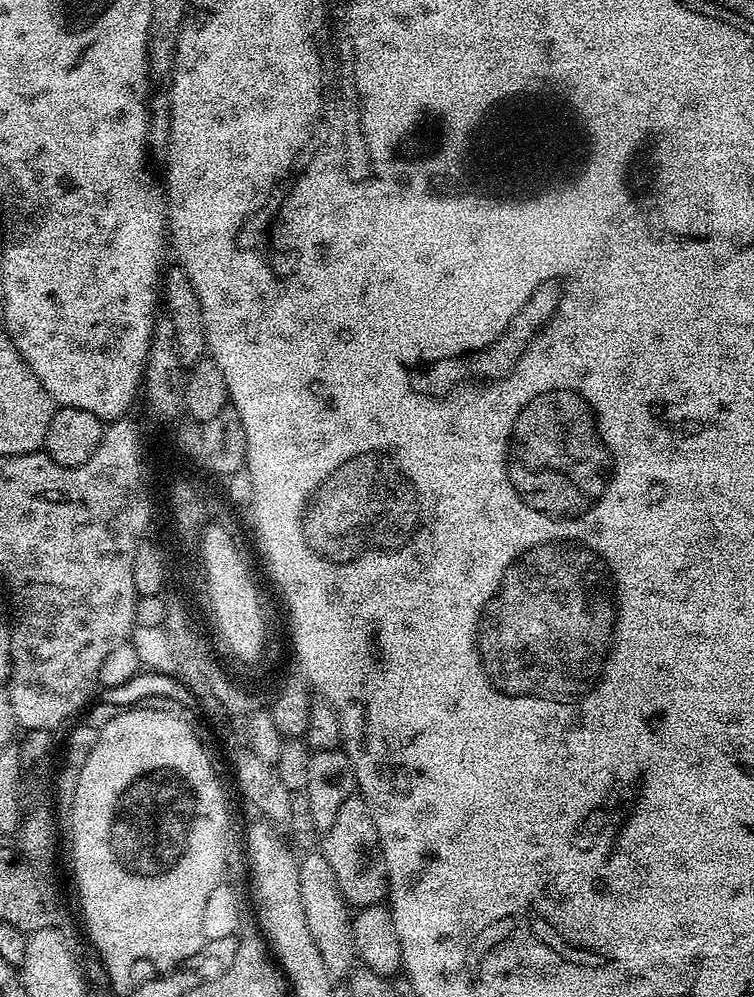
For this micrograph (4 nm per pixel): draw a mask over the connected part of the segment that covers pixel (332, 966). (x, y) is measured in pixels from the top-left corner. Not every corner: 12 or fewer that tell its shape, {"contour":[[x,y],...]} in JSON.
{"contour":[[319,850],[298,863],[306,926],[328,975],[358,960],[350,906]]}

